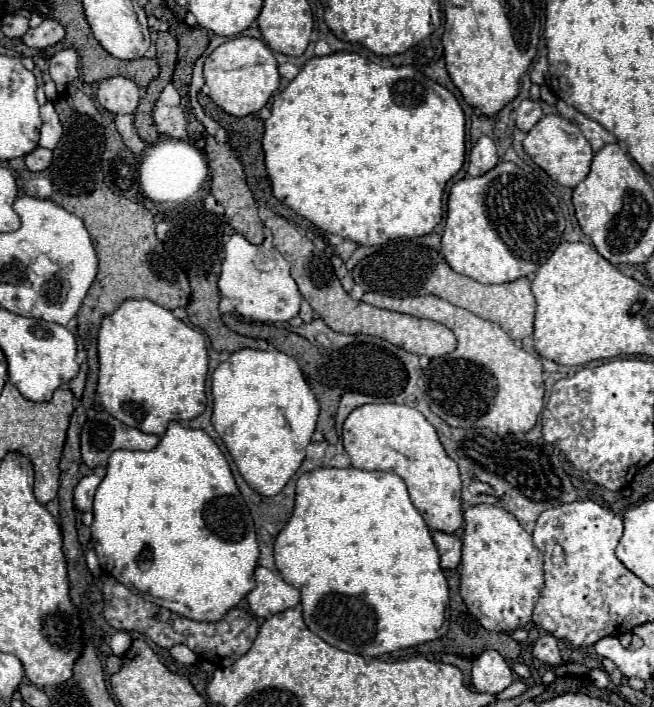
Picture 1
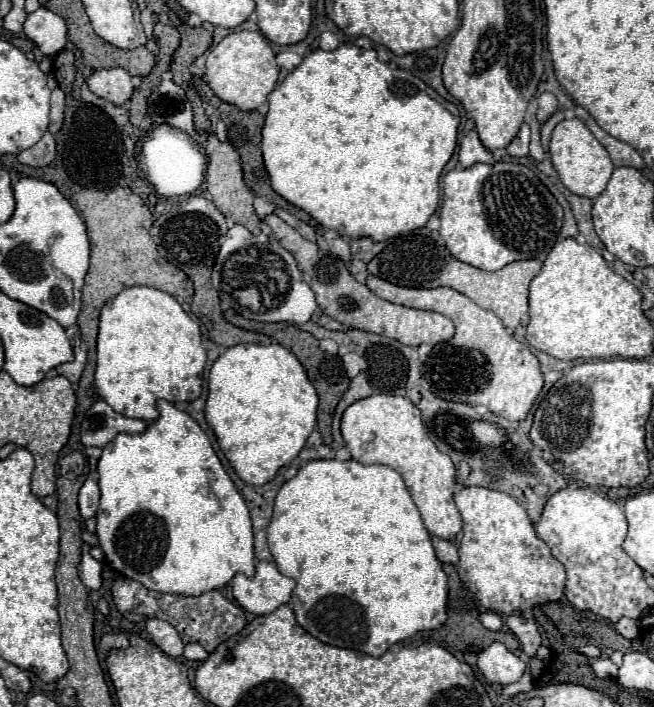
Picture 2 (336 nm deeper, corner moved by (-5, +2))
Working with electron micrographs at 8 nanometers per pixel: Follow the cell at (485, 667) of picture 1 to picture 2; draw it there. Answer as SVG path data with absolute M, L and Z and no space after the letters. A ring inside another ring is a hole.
M493 643L479 653L479 671L489 683L509 685L521 679L525 673L525 663L513 655L503 643Z

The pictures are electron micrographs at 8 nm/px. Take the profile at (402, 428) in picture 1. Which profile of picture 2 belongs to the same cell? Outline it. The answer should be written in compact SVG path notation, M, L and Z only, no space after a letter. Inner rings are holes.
M381 393L353 403L343 413L341 433L355 461L389 465L403 477L431 535L453 539L461 531L463 521L453 501L455 465L429 439L421 423L421 411L409 399Z

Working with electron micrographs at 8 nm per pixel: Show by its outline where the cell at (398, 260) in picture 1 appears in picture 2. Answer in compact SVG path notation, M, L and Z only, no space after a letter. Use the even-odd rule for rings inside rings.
M411 233L405 237L393 239L369 265L367 271L375 277L381 277L389 283L401 285L401 287L451 287L463 295L467 295L471 301L475 301L479 307L493 311L507 329L525 327L529 323L529 283L531 279L541 271L541 263L537 259L529 261L515 261L505 265L503 269L495 273L481 271L477 267L471 267L467 263L457 261L445 245L423 237L419 233Z

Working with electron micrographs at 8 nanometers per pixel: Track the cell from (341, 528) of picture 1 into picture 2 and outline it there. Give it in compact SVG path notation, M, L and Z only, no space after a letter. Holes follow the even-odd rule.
M319 459L319 461L309 461L307 465L303 465L299 469L299 473L289 479L277 493L275 497L275 509L273 509L273 519L267 527L267 543L269 543L269 551L275 559L277 569L295 579L297 587L293 589L293 597L291 597L291 607L295 611L297 623L311 633L313 637L317 637L319 641L327 643L327 645L335 645L335 647L345 647L345 649L353 649L353 651L361 651L367 653L371 657L381 657L393 643L413 637L419 631L431 631L431 629L439 629L445 621L447 621L447 575L441 567L441 563L435 557L435 549L431 545L431 537L429 531L423 525L423 519L417 511L417 505L413 503L403 477L385 465L363 465L359 461L337 461L337 459Z

